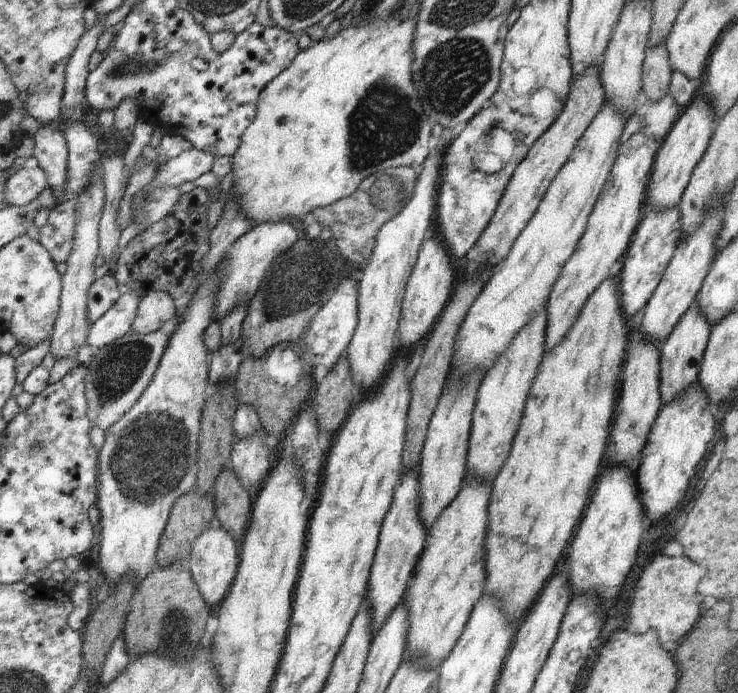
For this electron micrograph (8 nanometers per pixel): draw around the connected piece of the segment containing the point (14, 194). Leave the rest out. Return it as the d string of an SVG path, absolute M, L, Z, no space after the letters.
M40 166L21 168L6 182L4 202L10 207L32 204L42 190L48 188L46 174Z

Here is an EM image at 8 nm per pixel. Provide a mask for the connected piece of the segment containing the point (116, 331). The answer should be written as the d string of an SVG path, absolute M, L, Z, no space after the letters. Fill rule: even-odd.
M139 292L120 295L116 304L89 326L87 344L97 350L130 332L142 297Z

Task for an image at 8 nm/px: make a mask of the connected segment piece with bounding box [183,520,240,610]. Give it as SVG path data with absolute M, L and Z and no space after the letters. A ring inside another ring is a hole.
M213 520L212 524L198 536L198 540L192 546L190 556L183 562L198 586L205 604L208 604L213 610L224 600L232 586L238 570L239 549L239 544L232 540L232 536Z

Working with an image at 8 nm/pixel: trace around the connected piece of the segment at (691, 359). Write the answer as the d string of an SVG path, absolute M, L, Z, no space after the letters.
M696 301L688 308L688 312L680 318L670 336L661 342L660 351L660 398L662 406L670 404L680 392L684 392L688 386L697 383L698 375L701 370L701 362L705 353L710 332L710 323L706 316L700 312L699 304Z

